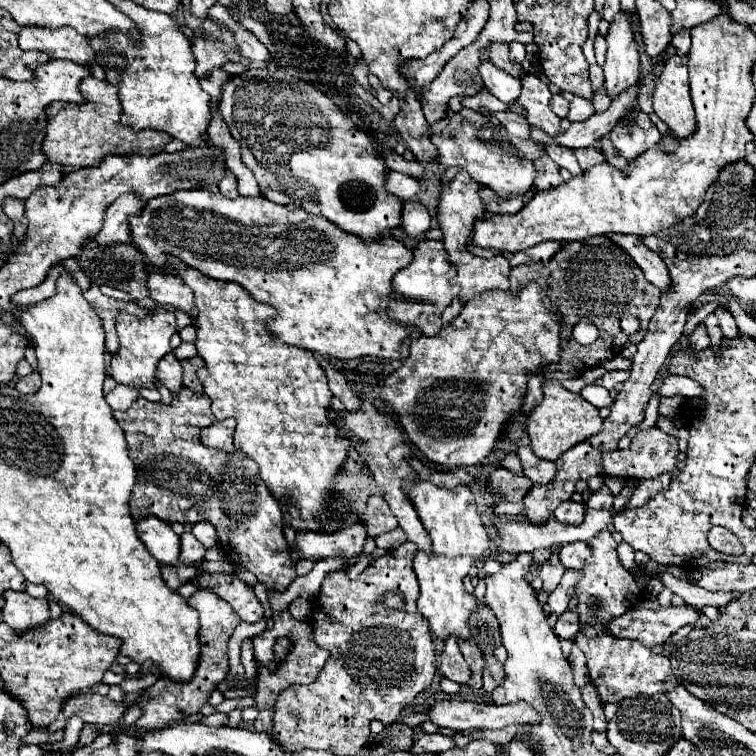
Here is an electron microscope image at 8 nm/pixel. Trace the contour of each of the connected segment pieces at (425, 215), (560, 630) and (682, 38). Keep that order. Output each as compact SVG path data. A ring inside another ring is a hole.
M407 200L403 204L403 232L409 236L423 236L429 230L431 216L429 210L417 202L417 200Z
M565 610L557 624L555 624L555 634L559 640L573 640L579 632L579 614L577 610Z
M683 30L683 32L675 34L673 40L671 40L671 44L673 44L673 48L675 48L675 54L687 56L687 54L689 54L689 40L691 40L689 30Z

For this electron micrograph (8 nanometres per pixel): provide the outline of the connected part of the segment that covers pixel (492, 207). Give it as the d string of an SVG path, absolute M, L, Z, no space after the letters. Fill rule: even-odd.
M533 186L527 194L515 194L511 198L501 198L497 192L491 192L491 188L481 188L479 196L487 208L487 212L491 214L515 214L519 212L537 192L537 188Z

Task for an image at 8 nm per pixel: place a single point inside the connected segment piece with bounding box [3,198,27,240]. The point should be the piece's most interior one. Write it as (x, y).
(13, 208)

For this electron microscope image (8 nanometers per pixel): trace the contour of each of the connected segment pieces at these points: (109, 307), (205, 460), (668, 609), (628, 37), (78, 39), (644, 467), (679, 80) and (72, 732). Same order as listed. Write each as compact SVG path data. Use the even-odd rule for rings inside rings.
M91 284L91 288L85 292L85 300L93 306L93 310L99 314L101 322L103 322L103 328L105 328L105 334L107 334L107 348L111 354L115 354L115 348L117 348L117 332L115 332L115 314L119 314L121 310L123 312L129 312L129 314L137 314L139 318L147 316L149 310L137 306L135 302L123 302L123 300L115 300L115 298L109 298L105 294L101 294L99 286Z
M181 388L171 396L173 402L167 406L159 402L147 406L145 400L137 400L127 410L127 420L123 420L129 456L137 468L137 484L131 492L133 518L141 520L141 516L155 514L167 524L209 522L215 526L219 544L229 560L235 562L237 554L237 564L249 568L265 584L267 592L285 592L297 578L295 562L283 536L283 512L279 514L279 502L265 488L259 466L237 448L223 452L201 444L201 428L215 422L211 400L205 394ZM149 414L153 418L153 436L149 436L147 428L141 428L147 426L143 422ZM127 422L131 422L129 428Z
M647 596L641 598L633 608L629 608L625 614L611 618L607 622L607 632L615 638L627 638L627 640L637 640L647 648L653 648L657 644L663 644L673 632L677 632L681 626L689 624L689 622L697 622L699 614L695 612L693 606L683 606L683 608L675 608L675 606L661 606L657 602L655 596Z
M621 10L605 36L607 40L607 60L605 68L605 88L611 98L619 92L631 88L639 80L639 50L635 42L635 28L625 10Z
M21 26L19 32L21 50L41 50L51 58L73 60L77 64L89 64L95 52L87 38L73 28L41 28L41 26Z
M657 426L637 432L637 436L631 440L631 446L627 450L613 450L603 456L603 472L609 476L629 478L629 480L641 480L641 478L657 478L659 474L669 474L677 468L677 438L661 432Z
M669 56L653 94L655 114L679 138L689 138L697 128L685 62L687 58Z
M72 716L67 720L66 727L64 728L64 737L61 743L52 744L53 750L60 750L66 752L72 746L75 746L79 740L79 735L84 722L77 716Z

